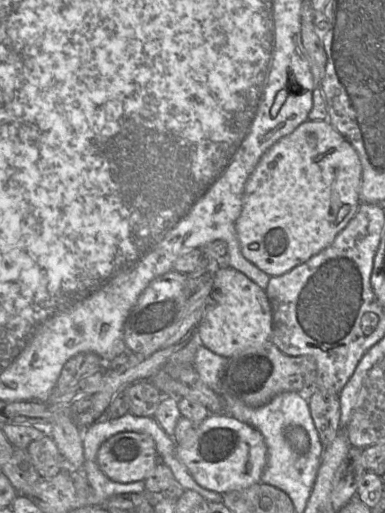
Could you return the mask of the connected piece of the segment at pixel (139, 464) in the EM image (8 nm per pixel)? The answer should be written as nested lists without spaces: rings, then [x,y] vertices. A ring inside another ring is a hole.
[[[119,432],[101,444],[97,462],[111,480],[128,483],[144,480],[158,464],[159,456],[150,435]]]

